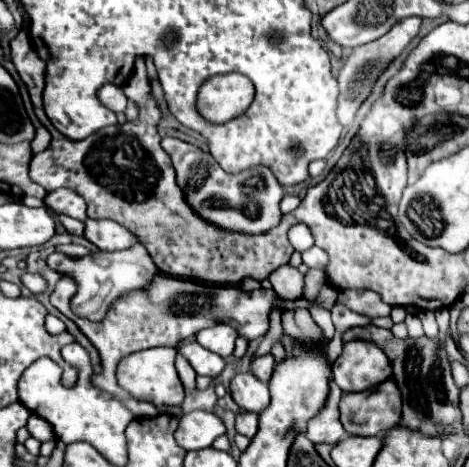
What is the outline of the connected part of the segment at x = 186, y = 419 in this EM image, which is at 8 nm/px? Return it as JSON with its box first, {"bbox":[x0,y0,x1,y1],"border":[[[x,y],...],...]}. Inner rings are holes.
{"bbox":[174,411,224,451],"border":[[[192,411],[180,417],[180,425],[174,433],[176,443],[186,451],[198,451],[212,445],[212,441],[224,435],[224,423],[206,411]]]}

